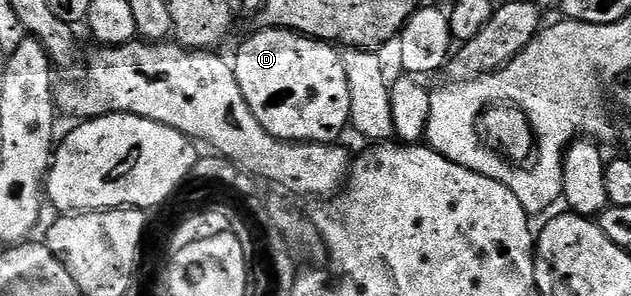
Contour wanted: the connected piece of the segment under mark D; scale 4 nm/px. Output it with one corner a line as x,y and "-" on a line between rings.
286,28
256,30
237,50
234,67
238,86
242,86
242,98
246,98
246,106
254,110
254,118
258,118
258,122
262,122
274,138
306,144
331,144
344,127
349,127
352,118
350,82
346,78
343,55
335,50
331,43
315,40
312,36
301,36

